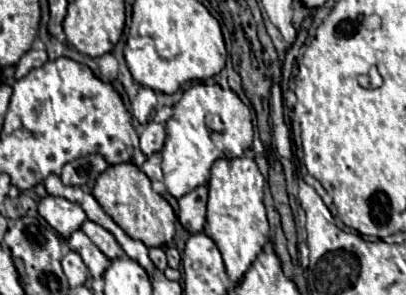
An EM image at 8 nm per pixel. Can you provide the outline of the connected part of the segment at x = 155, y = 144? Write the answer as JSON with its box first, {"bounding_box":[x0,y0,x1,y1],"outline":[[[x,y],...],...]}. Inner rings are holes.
{"bounding_box":[139,121,165,157],"outline":[[[149,121],[143,129],[143,133],[139,135],[141,139],[141,151],[149,157],[157,151],[163,149],[163,143],[165,143],[165,125],[161,123],[155,123],[155,121]]]}

